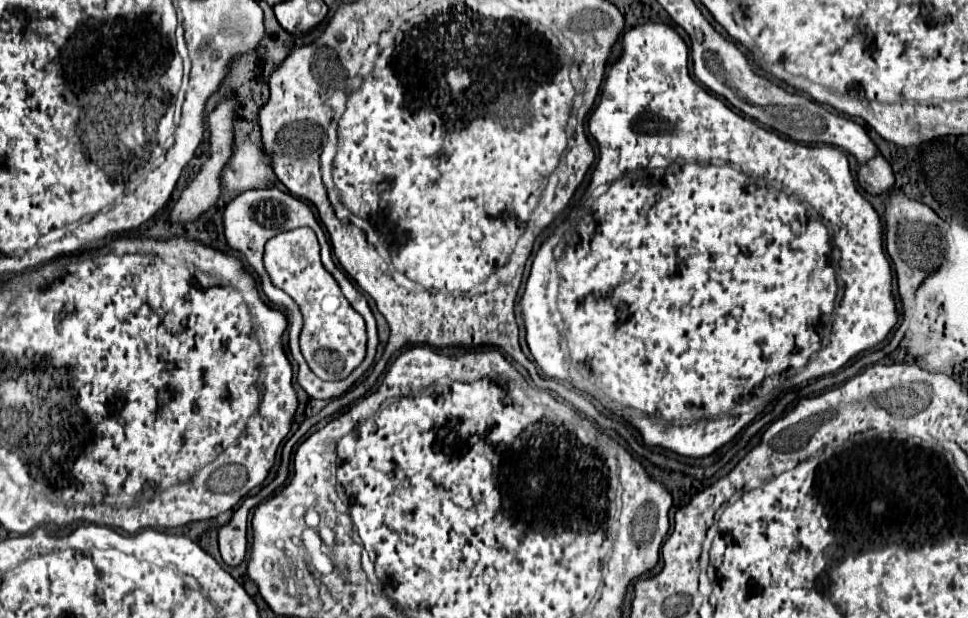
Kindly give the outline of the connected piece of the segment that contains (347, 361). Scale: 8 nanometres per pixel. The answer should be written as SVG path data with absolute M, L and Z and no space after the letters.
M301 227L301 229L293 229L293 231L287 231L287 233L275 235L265 245L265 259L263 261L265 261L265 269L267 269L273 285L283 289L301 307L303 321L305 321L303 331L301 331L301 353L303 353L307 365L311 367L311 371L323 381L341 381L341 379L349 377L365 359L365 351L367 351L365 321L349 305L349 301L343 297L333 275L323 267L323 263L319 259L319 243L317 243L315 231L309 229L309 227Z

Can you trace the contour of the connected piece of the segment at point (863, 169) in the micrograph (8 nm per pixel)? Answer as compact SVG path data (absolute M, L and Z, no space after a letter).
M877 155L869 163L861 165L859 173L857 173L857 179L859 179L859 185L869 195L889 193L895 185L895 175L891 171L891 165L883 159L883 155Z

